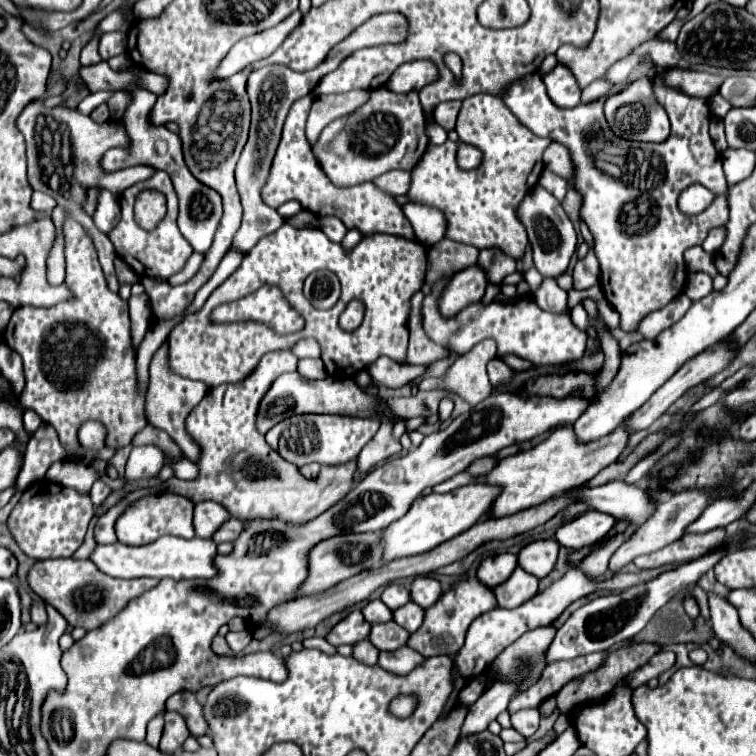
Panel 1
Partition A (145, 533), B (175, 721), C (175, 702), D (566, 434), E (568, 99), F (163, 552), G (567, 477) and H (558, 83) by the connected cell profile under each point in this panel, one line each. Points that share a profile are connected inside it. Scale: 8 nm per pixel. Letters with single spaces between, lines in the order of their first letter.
A
B
C
D G
E H
F

